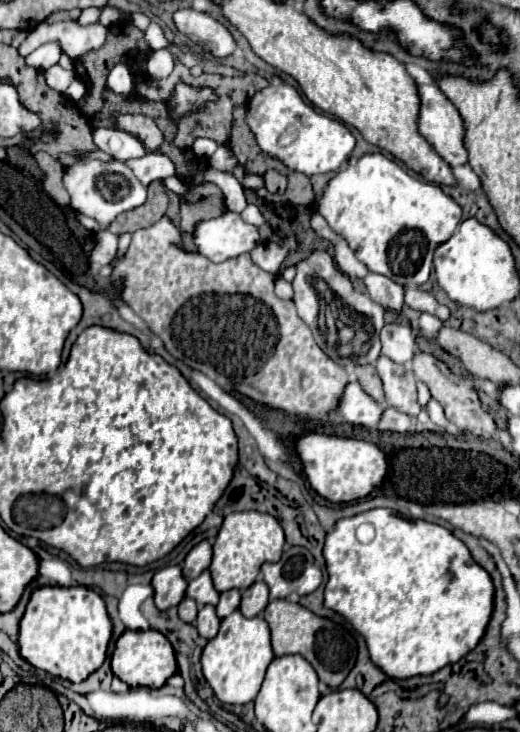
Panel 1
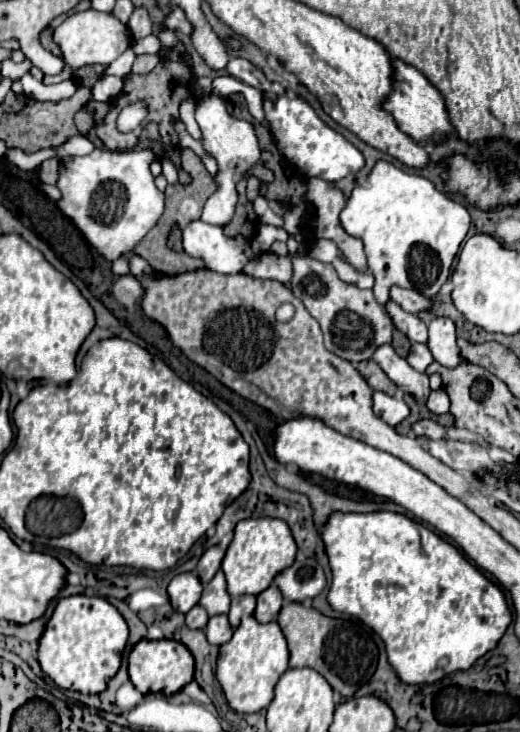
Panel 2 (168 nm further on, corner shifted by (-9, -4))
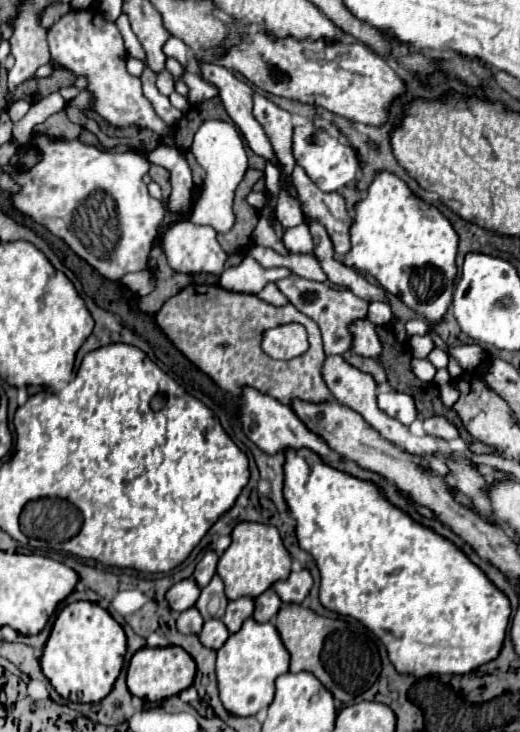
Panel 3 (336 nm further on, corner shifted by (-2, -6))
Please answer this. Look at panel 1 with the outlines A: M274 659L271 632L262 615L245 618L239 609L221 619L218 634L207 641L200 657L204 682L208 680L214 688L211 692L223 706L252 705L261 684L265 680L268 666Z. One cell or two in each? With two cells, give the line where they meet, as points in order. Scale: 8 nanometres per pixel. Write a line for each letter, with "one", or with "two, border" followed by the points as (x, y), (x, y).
A: one

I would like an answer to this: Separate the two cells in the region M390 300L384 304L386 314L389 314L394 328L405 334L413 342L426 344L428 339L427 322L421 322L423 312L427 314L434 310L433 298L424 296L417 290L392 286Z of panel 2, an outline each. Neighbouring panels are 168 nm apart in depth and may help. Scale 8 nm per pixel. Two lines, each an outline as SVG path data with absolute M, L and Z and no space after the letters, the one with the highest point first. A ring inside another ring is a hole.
M392 286L390 296L391 300L397 302L403 310L412 314L424 315L423 312L429 314L434 310L434 299L424 296L424 294L417 292L417 290Z
M389 300L384 304L386 314L389 314L394 328L405 334L413 342L426 344L428 339L427 322L421 322L422 316L403 310L397 302Z

